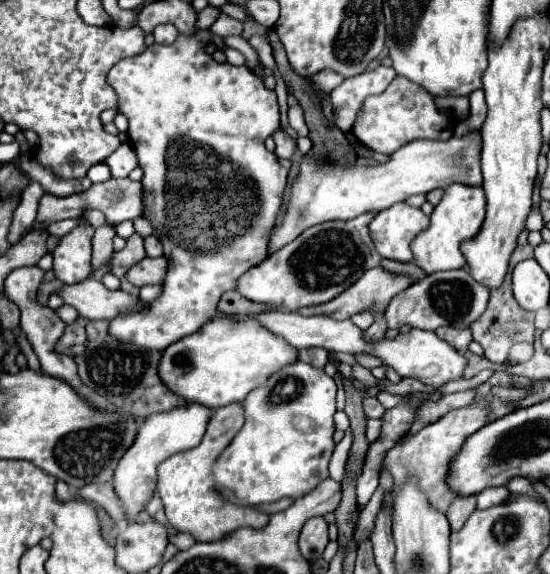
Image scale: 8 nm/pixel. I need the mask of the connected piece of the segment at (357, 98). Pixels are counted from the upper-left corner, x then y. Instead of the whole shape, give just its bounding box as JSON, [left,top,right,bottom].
[331,67,395,133]

